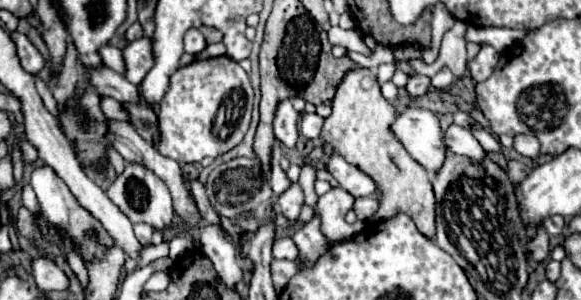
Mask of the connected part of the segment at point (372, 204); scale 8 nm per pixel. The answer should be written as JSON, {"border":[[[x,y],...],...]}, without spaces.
{"border":[[[359,197],[359,199],[355,199],[353,211],[359,221],[367,221],[377,211],[377,207],[379,207],[379,203],[375,197]]]}

